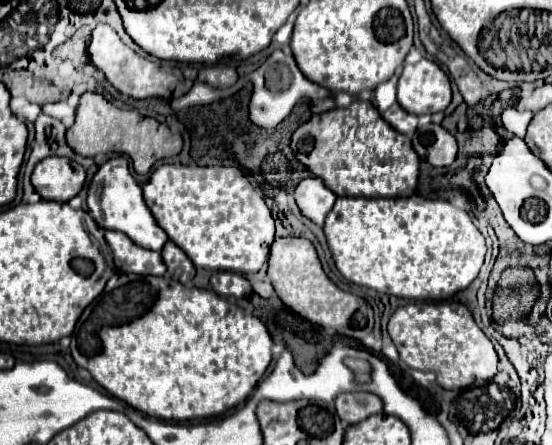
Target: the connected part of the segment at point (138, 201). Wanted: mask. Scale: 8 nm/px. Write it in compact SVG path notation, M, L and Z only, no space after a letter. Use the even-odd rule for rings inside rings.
M113 157L99 167L99 171L95 173L88 185L86 202L89 214L99 227L105 227L105 229L111 231L121 231L131 241L135 241L137 245L143 245L145 249L161 251L163 245L169 239L167 233L155 223L151 211L147 209L147 205L143 201L143 195L141 195L141 187L131 177L129 161L125 157ZM99 183L103 183L103 195L101 195L101 199L95 199L95 191L97 191Z

